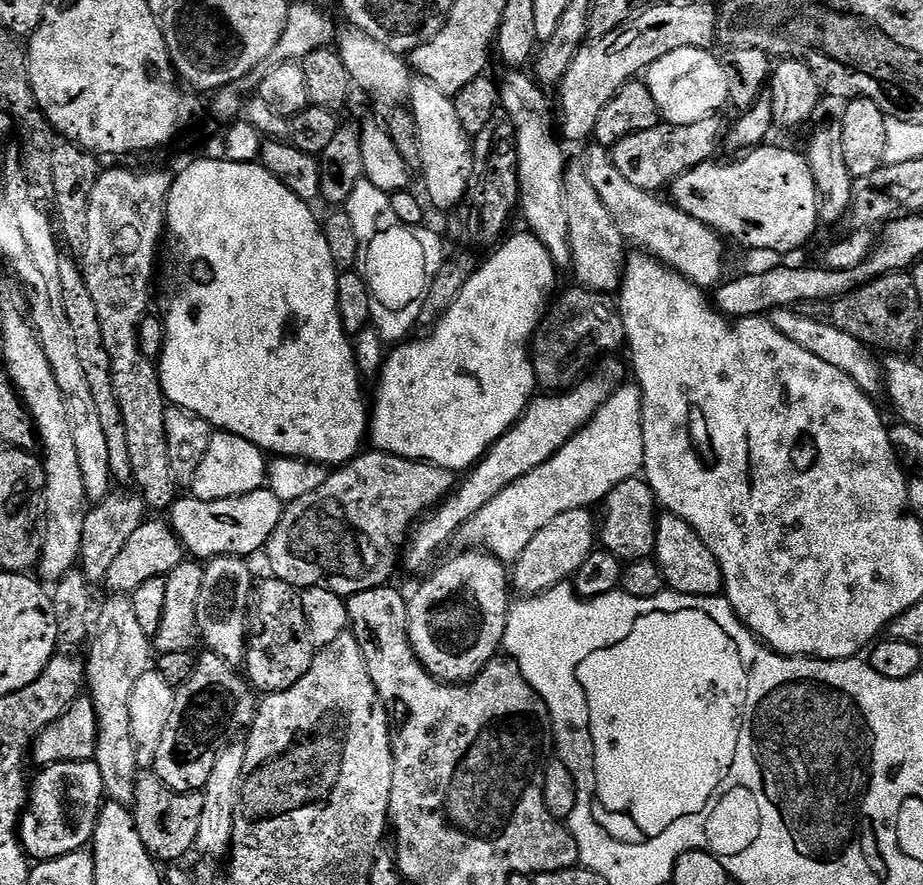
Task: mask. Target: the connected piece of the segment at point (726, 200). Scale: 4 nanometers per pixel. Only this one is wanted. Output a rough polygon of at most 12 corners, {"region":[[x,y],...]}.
{"region":[[807,155],[700,164],[671,203],[744,248],[792,252],[820,223]]}

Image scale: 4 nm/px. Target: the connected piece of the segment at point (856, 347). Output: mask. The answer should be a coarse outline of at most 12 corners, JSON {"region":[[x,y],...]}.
{"region":[[795,307],[776,308],[778,334],[838,366],[873,398],[881,361],[854,334]]}

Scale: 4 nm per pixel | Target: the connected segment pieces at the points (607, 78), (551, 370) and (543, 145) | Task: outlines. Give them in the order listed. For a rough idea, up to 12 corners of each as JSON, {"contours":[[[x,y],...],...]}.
{"contours":[[[708,4],[645,7],[581,46],[558,85],[565,138],[658,58],[717,39]],[[572,289],[530,345],[536,383],[571,388],[625,343],[607,295]],[[527,71],[498,84],[515,132],[519,211],[557,269],[571,265],[564,152]]]}

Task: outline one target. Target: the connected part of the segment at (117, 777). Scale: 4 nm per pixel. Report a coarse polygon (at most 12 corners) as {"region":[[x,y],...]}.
{"region":[[108,599],[87,649],[107,799],[131,806],[130,694],[154,657],[131,599]]}

